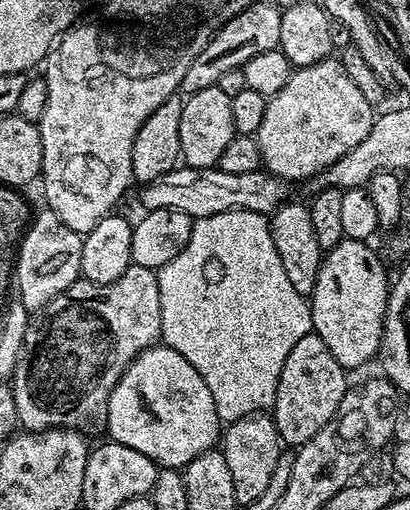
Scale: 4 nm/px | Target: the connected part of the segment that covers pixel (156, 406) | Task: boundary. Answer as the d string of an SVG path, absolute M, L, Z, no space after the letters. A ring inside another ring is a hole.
M159 343L144 352L124 371L110 396L110 416L104 426L109 440L124 443L140 455L148 455L154 464L163 469L181 470L185 462L196 459L204 451L215 448L220 441L220 422L212 391L200 379L200 371L174 349Z

